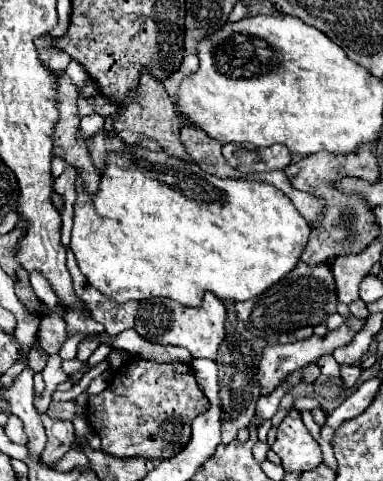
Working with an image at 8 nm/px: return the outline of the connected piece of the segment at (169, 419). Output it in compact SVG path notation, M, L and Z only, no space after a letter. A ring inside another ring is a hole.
M131 356L129 362L115 372L111 384L87 402L87 422L101 438L101 450L117 458L141 456L147 460L169 460L177 456L191 440L191 422L209 408L209 400L199 388L193 370L187 364L155 364Z

